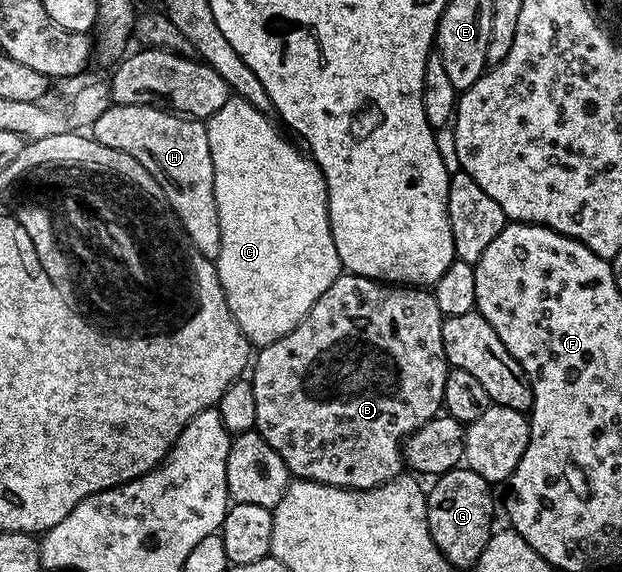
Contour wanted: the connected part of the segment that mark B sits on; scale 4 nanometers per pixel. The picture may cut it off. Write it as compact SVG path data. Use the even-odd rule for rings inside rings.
M341 274L338 279L330 286L330 290L326 290L326 294L322 294L322 298L318 298L318 302L314 302L314 306L310 306L310 310L306 314L306 318L302 318L302 322L298 322L298 326L294 326L294 330L290 330L290 334L286 334L282 338L278 338L274 342L263 345L259 349L260 352L255 353L254 363L250 368L250 379L252 389L254 390L254 399L258 405L258 418L256 419L255 431L262 434L262 438L266 438L266 442L270 442L270 446L274 446L274 450L278 450L278 454L282 458L282 462L286 462L289 473L293 477L301 480L313 480L314 482L322 482L330 486L338 486L339 488L353 488L354 490L366 490L374 486L382 486L386 482L390 482L395 476L401 475L402 469L405 467L403 443L411 436L412 432L418 430L427 420L434 419L441 411L444 402L444 391L446 390L446 378L448 377L449 362L446 358L446 350L442 346L442 322L444 315L438 310L438 302L432 296L431 291L425 290L420 286L397 286L395 284L386 284L378 280L371 280L369 276L354 276L351 274Z

